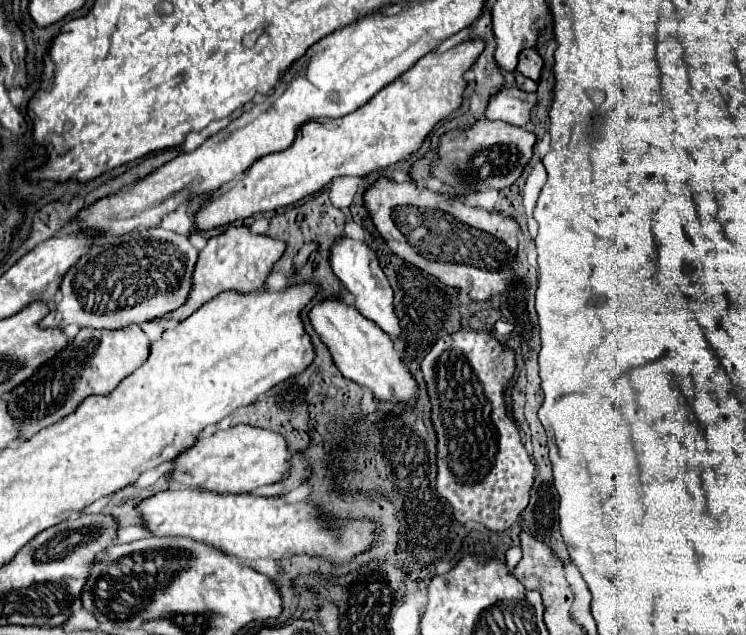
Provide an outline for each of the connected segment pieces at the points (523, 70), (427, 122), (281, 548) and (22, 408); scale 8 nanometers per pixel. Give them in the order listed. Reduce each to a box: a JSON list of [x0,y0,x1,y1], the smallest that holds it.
[[517,49,543,81],[193,41,481,231],[137,489,371,565],[3,325,149,441]]

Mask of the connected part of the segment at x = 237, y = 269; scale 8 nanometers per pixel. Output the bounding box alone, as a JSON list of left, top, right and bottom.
[153,227,285,323]

